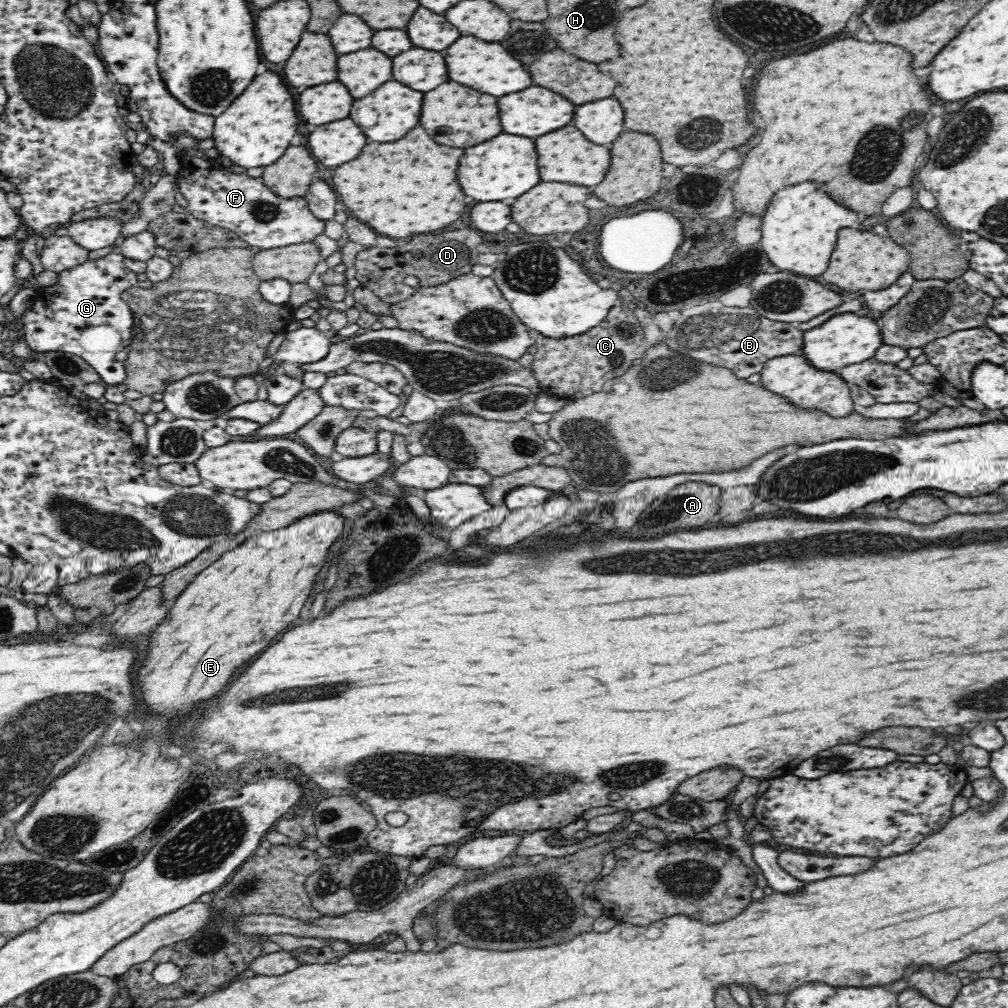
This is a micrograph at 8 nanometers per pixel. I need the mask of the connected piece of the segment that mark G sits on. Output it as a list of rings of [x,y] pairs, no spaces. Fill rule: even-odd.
[[[119,251],[85,263],[58,274],[57,281],[50,286],[38,288],[33,298],[32,307],[23,315],[24,335],[26,342],[36,353],[64,352],[78,355],[100,375],[105,386],[119,385],[126,378],[124,362],[132,344],[133,313],[122,300],[122,292],[130,287],[138,287],[138,276],[124,262],[124,255]]]

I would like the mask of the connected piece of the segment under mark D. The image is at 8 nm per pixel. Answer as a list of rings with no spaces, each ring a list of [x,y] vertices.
[[[454,230],[442,234],[422,234],[412,238],[406,246],[396,248],[373,247],[358,253],[355,260],[355,272],[361,286],[372,290],[384,303],[394,304],[406,300],[414,294],[415,289],[404,283],[406,276],[418,278],[420,287],[438,286],[460,276],[468,274],[478,262],[478,244],[482,236],[474,230]]]

